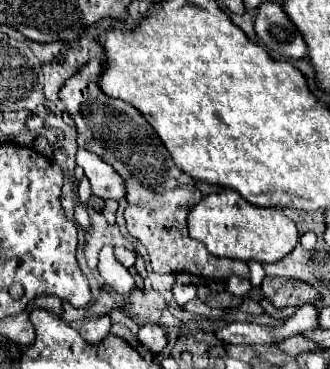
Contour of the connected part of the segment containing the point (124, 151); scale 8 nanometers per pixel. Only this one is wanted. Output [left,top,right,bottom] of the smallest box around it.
[60,60,248,280]

